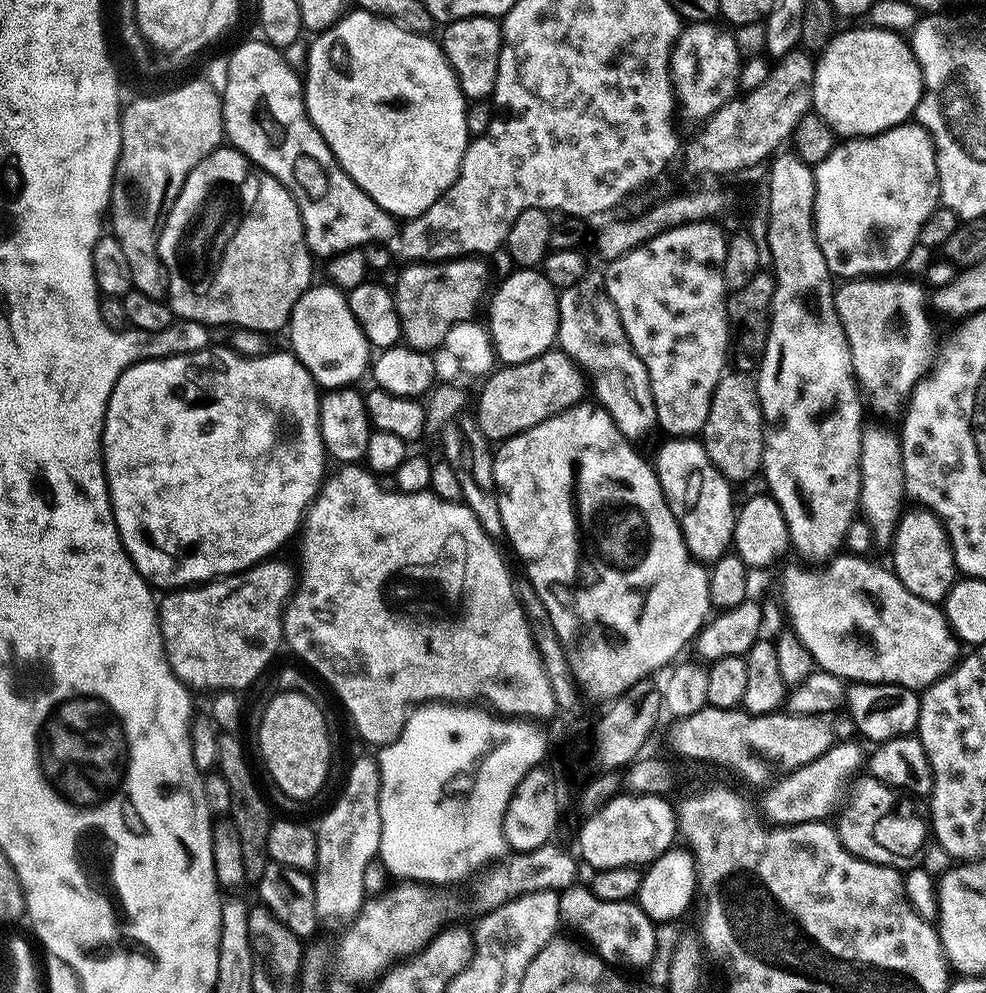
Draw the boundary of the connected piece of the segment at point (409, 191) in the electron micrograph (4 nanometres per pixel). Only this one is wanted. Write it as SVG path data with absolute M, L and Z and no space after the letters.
M349 10L334 26L330 26L325 32L319 33L316 40L308 48L308 73L303 73L302 83L304 86L304 105L311 118L313 126L322 134L326 146L334 154L336 161L346 170L346 174L360 187L382 210L386 210L394 218L411 218L421 216L458 178L462 158L466 154L470 143L470 137L466 130L466 114L468 104L464 99L462 90L456 81L454 70L448 65L448 59L444 57L444 49L439 43L432 41L431 35L423 36L414 34L410 30L402 30L394 22L384 20L373 12L361 12Z

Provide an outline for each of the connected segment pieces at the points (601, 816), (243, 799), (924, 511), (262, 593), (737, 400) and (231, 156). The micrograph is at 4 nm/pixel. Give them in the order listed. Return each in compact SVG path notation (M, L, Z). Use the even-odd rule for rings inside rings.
M621 794L606 802L580 828L578 856L592 870L648 866L661 854L673 847L678 836L678 812L667 804L663 795L641 796Z
M224 734L219 737L216 764L218 770L226 778L226 786L230 786L230 819L238 826L238 838L241 839L242 859L245 863L245 881L258 884L270 863L266 841L270 834L270 826L274 819L273 813L268 813L268 804L252 777L252 768L248 765L248 756L240 745L241 737L236 734Z
M913 507L913 512L905 511L896 523L896 535L890 541L892 548L891 571L918 598L939 605L948 597L948 592L958 579L956 559L944 523L927 508Z
M269 558L261 560L259 564L255 564L253 568L247 568L245 572L235 572L232 576L225 576L209 580L205 583L195 586L189 586L179 590L172 590L167 593L165 600L161 599L158 604L160 614L160 633L162 634L162 642L166 650L166 658L170 662L170 666L174 670L174 674L181 682L190 690L201 688L207 694L215 694L218 692L235 692L239 693L240 688L248 688L260 675L264 672L264 667L271 662L276 656L276 651L282 648L284 638L284 606L288 603L289 596L294 591L294 568L282 561L276 560L280 558Z
M725 371L714 390L710 414L702 433L702 443L710 462L730 482L748 480L761 471L764 462L764 416L760 412L760 399L756 381L749 373Z
M221 146L210 155L202 158L186 178L178 198L172 204L168 215L164 217L164 226L160 229L160 257L168 271L168 295L166 303L172 307L173 317L182 320L202 322L209 326L229 324L232 328L245 328L248 332L276 332L287 329L292 313L296 310L298 298L313 283L312 263L314 257L304 241L304 223L300 217L294 198L266 170L262 170L249 156L243 156L239 148ZM230 180L230 184L240 184L234 192L234 206L228 210L228 216L222 220L222 228L228 222L236 222L236 230L230 240L224 242L220 250L200 250L200 252L176 252L182 228L186 226L186 202L208 202L208 206L220 206L220 196L200 196L202 182ZM176 270L200 270L194 276L178 276Z

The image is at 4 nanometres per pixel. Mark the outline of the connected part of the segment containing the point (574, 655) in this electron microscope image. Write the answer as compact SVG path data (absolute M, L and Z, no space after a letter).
M581 402L556 416L551 416L546 422L538 422L538 426L522 434L511 436L495 449L492 457L498 506L502 510L502 526L507 543L512 543L513 550L520 555L520 560L524 563L523 575L528 577L538 598L542 598L546 610L550 613L550 622L554 622L554 630L564 647L566 662L572 671L572 680L577 689L583 695L585 692L590 699L604 700L603 702L611 702L617 696L623 695L639 680L651 677L654 674L651 672L658 671L663 664L671 665L677 659L675 656L701 635L712 608L708 597L709 569L689 554L678 522L666 502L664 491L656 477L655 467L649 461L647 464L636 453L636 448L637 445L627 440L622 430L618 430L618 426L614 426L614 418L610 418L607 410L595 402Z

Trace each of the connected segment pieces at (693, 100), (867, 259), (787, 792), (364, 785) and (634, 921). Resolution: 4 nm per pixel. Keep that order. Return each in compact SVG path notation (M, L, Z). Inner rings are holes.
M692 22L681 31L676 44L672 48L670 57L670 71L672 73L672 91L678 101L678 108L684 111L684 116L688 120L698 120L704 122L709 116L714 115L720 107L737 95L740 82L740 65L742 57L738 46L734 42L732 32L723 32L712 22Z
M909 122L899 124L890 130L880 132L876 136L861 136L859 138L848 138L837 143L835 150L823 160L821 164L815 165L816 193L814 194L814 214L812 221L816 227L816 237L818 246L822 250L822 258L826 258L826 266L831 270L836 278L876 278L881 274L892 274L895 268L900 268L908 260L908 255L912 252L912 247L917 247L922 222L930 218L930 214L941 203L940 179L936 169L936 148L932 145L930 134L922 125Z
M856 742L833 743L832 747L826 750L826 754L814 758L814 762L801 768L791 769L787 774L781 775L784 777L777 784L769 783L763 789L764 797L760 800L760 808L768 819L765 821L772 826L805 824L815 820L827 821L837 809L836 799L839 796L841 799L846 785L861 771L859 768L865 763L866 752L863 752L857 744Z
M362 756L355 760L348 772L344 788L334 806L316 826L318 858L312 876L316 915L328 920L349 921L360 911L366 899L364 875L380 851L381 776L379 761Z
M573 886L560 892L560 919L569 924L577 937L590 945L591 951L601 956L617 970L647 969L656 956L657 925L636 902L606 902L592 893L591 887ZM588 940L589 941L588 941ZM592 943L592 944L591 944Z

